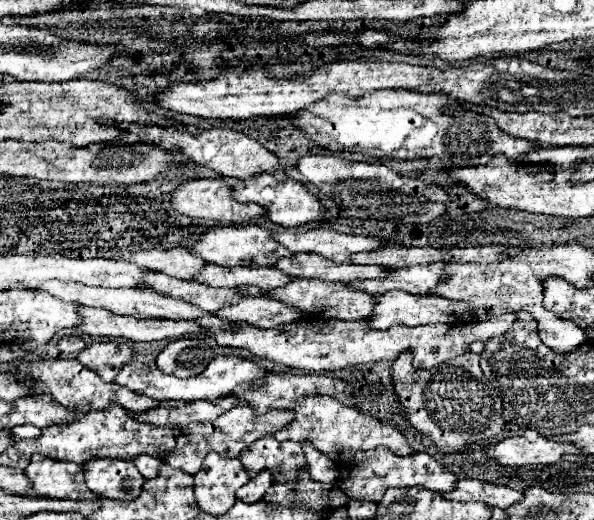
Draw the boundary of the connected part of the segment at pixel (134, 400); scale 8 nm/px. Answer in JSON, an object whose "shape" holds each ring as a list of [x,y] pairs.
{"shape":[[[46,360],[46,362],[22,362],[16,368],[18,376],[30,376],[34,380],[34,388],[32,394],[50,394],[54,398],[54,402],[66,406],[66,408],[76,408],[78,412],[88,412],[88,410],[102,410],[108,408],[112,404],[120,404],[136,414],[146,412],[148,408],[156,408],[160,402],[144,396],[144,394],[136,394],[136,392],[128,392],[128,388],[112,382],[104,382],[96,372],[92,372],[90,368],[86,368],[84,364],[80,364],[78,360]]]}

